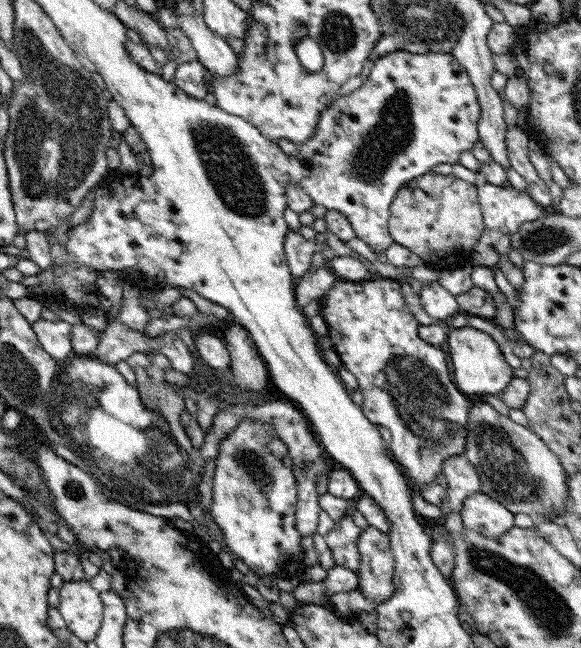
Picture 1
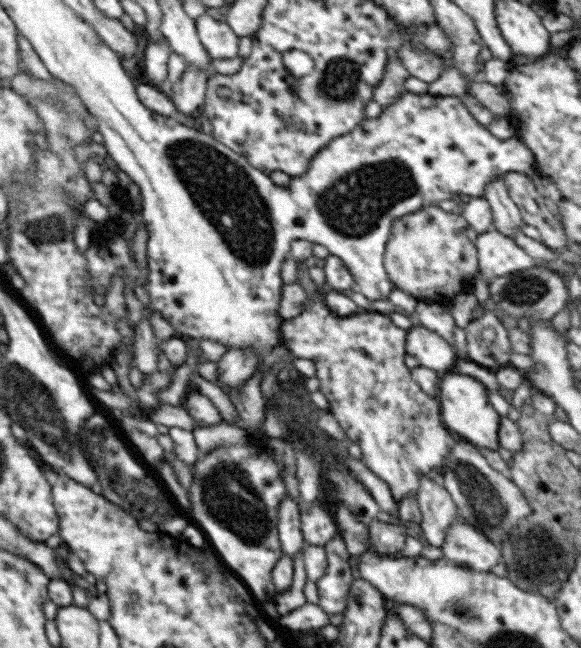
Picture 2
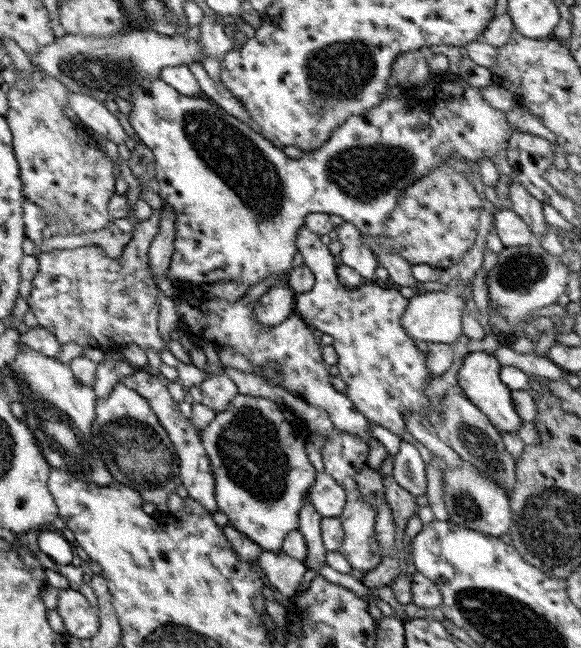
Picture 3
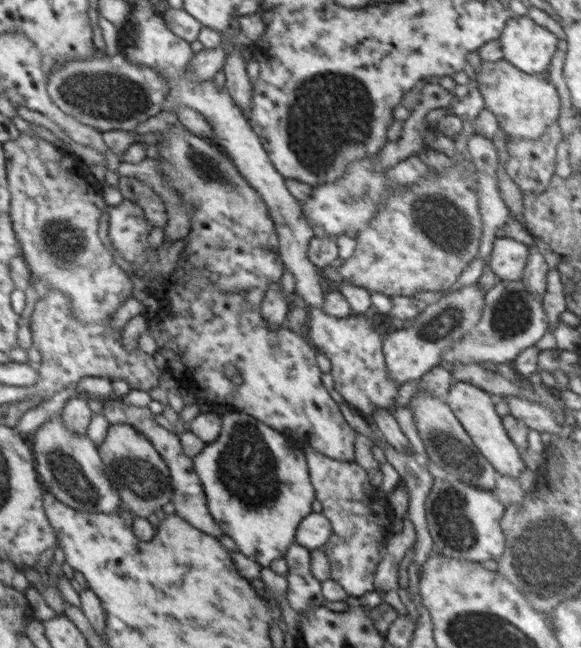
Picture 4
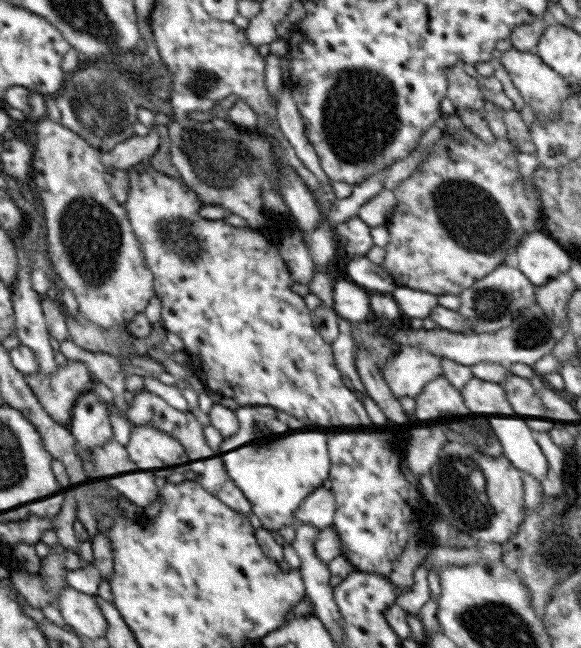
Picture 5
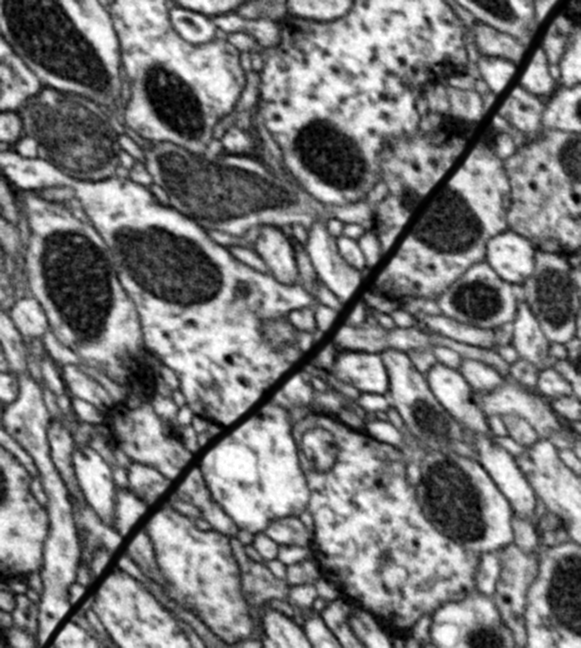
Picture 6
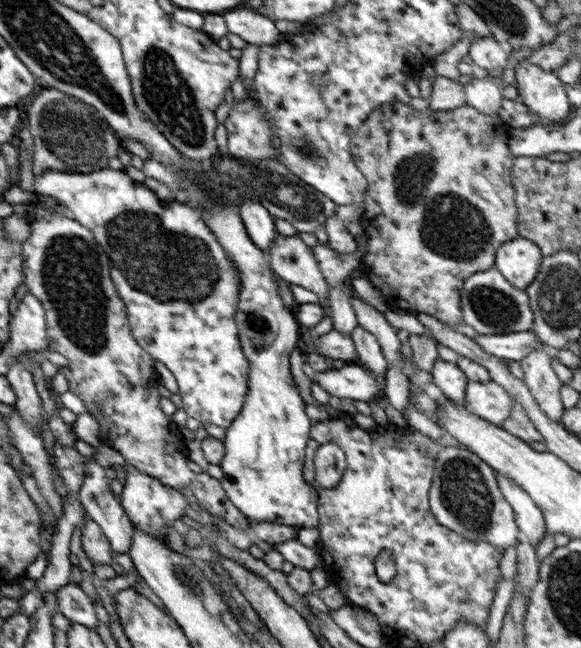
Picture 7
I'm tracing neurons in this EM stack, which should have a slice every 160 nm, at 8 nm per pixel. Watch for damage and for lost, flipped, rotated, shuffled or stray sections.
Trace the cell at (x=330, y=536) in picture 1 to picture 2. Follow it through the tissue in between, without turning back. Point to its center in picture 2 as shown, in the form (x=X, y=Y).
(x=334, y=586)

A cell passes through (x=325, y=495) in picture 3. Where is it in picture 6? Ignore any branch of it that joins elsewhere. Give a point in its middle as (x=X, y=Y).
(x=288, y=531)

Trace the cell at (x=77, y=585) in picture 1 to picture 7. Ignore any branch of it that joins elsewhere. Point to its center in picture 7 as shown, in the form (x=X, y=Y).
(x=86, y=647)

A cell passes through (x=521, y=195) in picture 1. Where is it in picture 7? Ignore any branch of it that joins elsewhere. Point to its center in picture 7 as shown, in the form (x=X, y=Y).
(x=518, y=260)

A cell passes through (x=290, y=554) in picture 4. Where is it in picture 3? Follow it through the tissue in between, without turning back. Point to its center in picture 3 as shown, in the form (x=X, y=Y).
(x=310, y=520)

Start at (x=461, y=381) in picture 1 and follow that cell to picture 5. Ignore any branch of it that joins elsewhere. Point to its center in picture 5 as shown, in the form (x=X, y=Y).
(x=488, y=403)

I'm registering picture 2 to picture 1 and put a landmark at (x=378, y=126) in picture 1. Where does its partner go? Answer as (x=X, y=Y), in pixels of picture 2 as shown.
(x=375, y=164)

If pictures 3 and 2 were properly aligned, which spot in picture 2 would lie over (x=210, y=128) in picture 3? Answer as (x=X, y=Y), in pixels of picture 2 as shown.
(x=197, y=158)

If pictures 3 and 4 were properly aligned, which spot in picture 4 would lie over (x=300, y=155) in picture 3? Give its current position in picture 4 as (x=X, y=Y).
(x=293, y=181)

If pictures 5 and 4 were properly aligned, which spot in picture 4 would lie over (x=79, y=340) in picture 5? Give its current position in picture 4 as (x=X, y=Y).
(x=57, y=358)

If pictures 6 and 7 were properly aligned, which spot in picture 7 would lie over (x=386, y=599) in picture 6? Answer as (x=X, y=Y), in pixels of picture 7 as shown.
(x=391, y=603)

